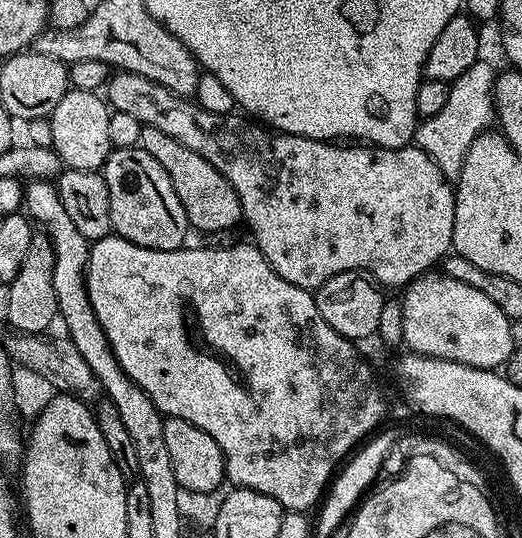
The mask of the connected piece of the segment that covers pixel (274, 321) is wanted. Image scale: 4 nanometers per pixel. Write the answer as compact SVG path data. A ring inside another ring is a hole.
M103 237L100 241L91 242L90 245L86 275L88 298L122 371L126 371L126 375L130 375L130 379L134 379L134 383L138 383L138 387L142 387L142 391L150 395L154 407L158 407L158 411L163 413L165 418L186 419L186 423L194 423L194 427L206 431L206 435L210 435L210 439L218 443L224 456L224 472L233 486L270 495L270 499L278 499L278 503L286 511L308 511L316 500L315 505L325 496L341 462L383 419L384 397L376 386L376 377L372 374L371 367L360 358L360 353L356 350L359 348L347 337L338 335L338 331L334 331L334 327L330 327L330 323L322 319L322 311L318 311L315 296L307 289L286 283L286 279L279 277L270 267L270 263L255 244L247 244L237 243L228 250L181 247L170 251L158 251L138 247L124 237Z

